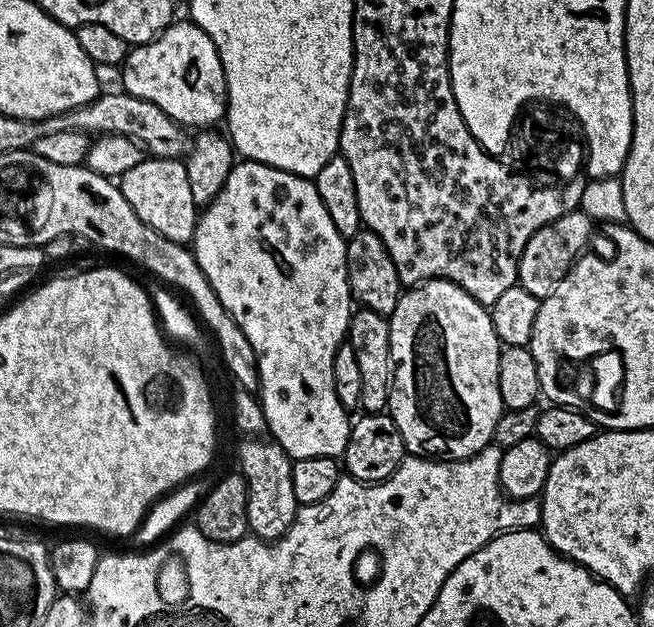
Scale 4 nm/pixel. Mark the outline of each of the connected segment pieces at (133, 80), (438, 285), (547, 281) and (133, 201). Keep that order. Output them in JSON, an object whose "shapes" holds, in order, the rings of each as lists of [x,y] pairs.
{"shapes":[[[[173,22],[149,44],[137,44],[122,65],[123,91],[154,102],[170,118],[189,130],[204,130],[225,119],[228,106],[226,78],[214,42],[196,24]]],[[[426,280],[409,287],[388,321],[392,351],[392,386],[388,389],[387,415],[402,434],[409,456],[433,460],[465,460],[493,443],[494,426],[506,409],[498,394],[498,362],[502,345],[492,325],[491,311],[466,290],[448,280]]],[[[577,210],[562,214],[562,218],[554,218],[554,222],[542,226],[542,230],[534,230],[534,234],[530,234],[530,242],[526,242],[526,250],[522,250],[522,258],[518,258],[516,279],[522,290],[534,294],[534,298],[539,300],[554,294],[554,286],[566,278],[566,274],[587,249],[584,247],[592,240],[592,228],[594,222],[591,218]]],[[[145,158],[134,170],[126,170],[126,174],[119,177],[118,187],[126,202],[134,206],[134,214],[138,214],[146,226],[179,244],[187,245],[191,241],[196,232],[198,206],[194,194],[190,194],[190,178],[183,159]]]]}

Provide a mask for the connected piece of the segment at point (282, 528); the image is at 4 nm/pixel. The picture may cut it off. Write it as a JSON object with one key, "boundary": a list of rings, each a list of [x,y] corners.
{"boundary":[[[244,438],[240,441],[238,471],[248,487],[246,518],[248,530],[258,540],[275,542],[290,530],[296,517],[297,502],[292,481],[292,459],[271,438]]]}

